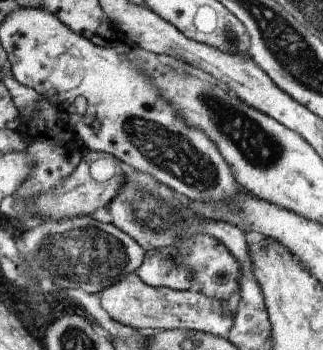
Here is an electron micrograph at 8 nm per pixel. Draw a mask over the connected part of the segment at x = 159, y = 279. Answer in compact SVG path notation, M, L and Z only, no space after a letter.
M175 246L145 251L143 263L136 272L153 287L163 286L177 291L194 289L191 267Z

